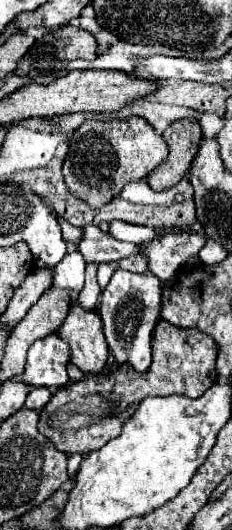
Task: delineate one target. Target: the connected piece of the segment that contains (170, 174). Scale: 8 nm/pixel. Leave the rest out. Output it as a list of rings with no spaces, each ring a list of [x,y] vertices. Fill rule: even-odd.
[[[186,118],[168,126],[162,136],[170,148],[170,156],[148,176],[148,184],[156,192],[168,190],[184,178],[192,158],[196,156],[196,146],[202,138],[202,128],[196,120]]]

